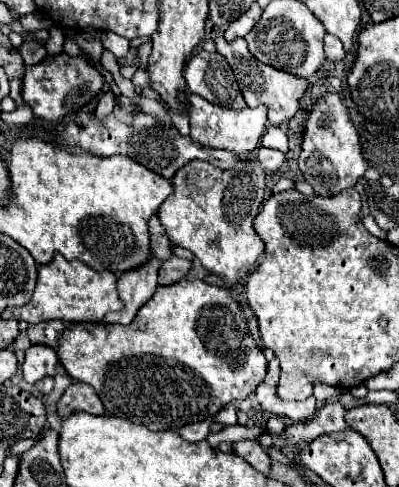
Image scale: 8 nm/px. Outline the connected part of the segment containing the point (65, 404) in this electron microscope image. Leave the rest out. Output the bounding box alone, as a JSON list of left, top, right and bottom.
[58,383,104,419]

